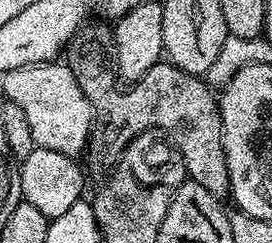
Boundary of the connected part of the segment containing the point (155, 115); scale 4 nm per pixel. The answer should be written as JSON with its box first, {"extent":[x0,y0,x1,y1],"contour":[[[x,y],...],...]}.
{"extent":[65,22,231,197],"contour":[[[88,22],[76,32],[65,49],[65,63],[73,70],[77,86],[81,86],[85,98],[89,98],[91,103],[93,123],[89,157],[92,174],[98,178],[106,177],[118,164],[119,155],[136,136],[148,130],[158,130],[160,133],[168,132],[163,134],[169,137],[170,143],[181,154],[190,179],[205,186],[209,194],[226,197],[230,193],[231,183],[221,142],[219,102],[207,80],[182,72],[170,62],[160,62],[154,64],[140,80],[120,86],[112,48],[112,29],[103,22]]]}

